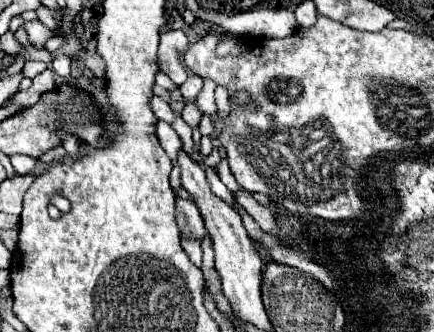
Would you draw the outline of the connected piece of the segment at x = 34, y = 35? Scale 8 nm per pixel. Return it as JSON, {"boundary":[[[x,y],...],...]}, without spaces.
{"boundary":[[[26,21],[26,23],[24,23],[24,29],[28,31],[30,43],[32,43],[36,49],[42,49],[44,43],[52,37],[52,31],[46,29],[46,25],[42,25],[40,21]]]}

